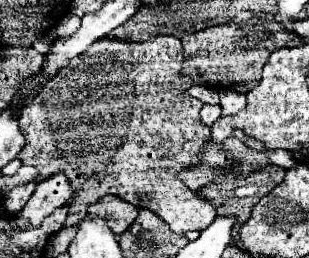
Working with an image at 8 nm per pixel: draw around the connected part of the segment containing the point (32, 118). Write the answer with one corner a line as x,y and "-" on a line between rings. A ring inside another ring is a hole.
154,36
148,42
126,42
120,38
104,38
92,44
80,58
74,58
56,78
52,78
40,94
22,110
20,130
26,138
18,159
23,165
34,166
40,180
46,180
58,172
64,172
72,186
72,202
68,204
68,218
64,226
72,226
84,218
88,206
102,198
106,192
120,196
136,208
146,208
158,214
174,234
186,234
188,230
204,230
216,218
212,204
196,196
184,182
176,178
176,172
184,166
200,162
196,156
202,144
210,138
210,128
200,122
202,102
186,96
174,98
180,88
190,88
192,82
180,76
182,70
182,42
176,36
-
176,84
178,88
166,92
164,86

